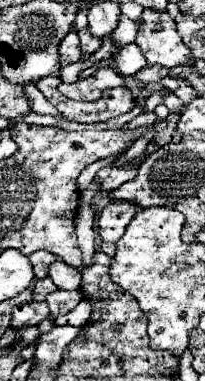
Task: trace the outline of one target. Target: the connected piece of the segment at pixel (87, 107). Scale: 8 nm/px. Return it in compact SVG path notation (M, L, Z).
M60 71L39 80L37 88L45 94L45 98L59 110L59 114L63 114L67 120L75 120L75 122L85 122L85 124L93 124L93 122L105 122L109 118L127 114L133 110L135 100L131 96L131 90L125 86L107 90L99 100L93 102L79 102L79 100L69 100L65 98L57 89L61 82Z

